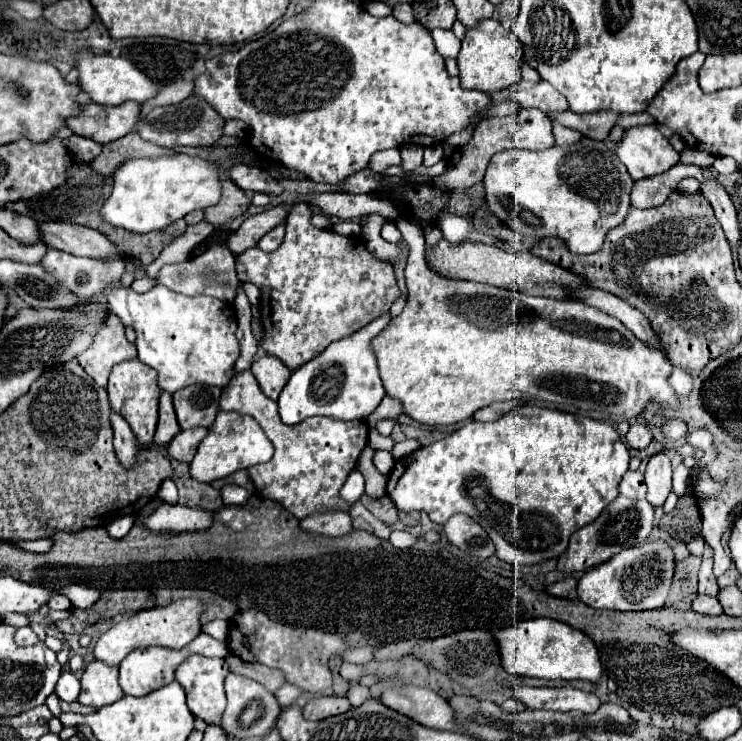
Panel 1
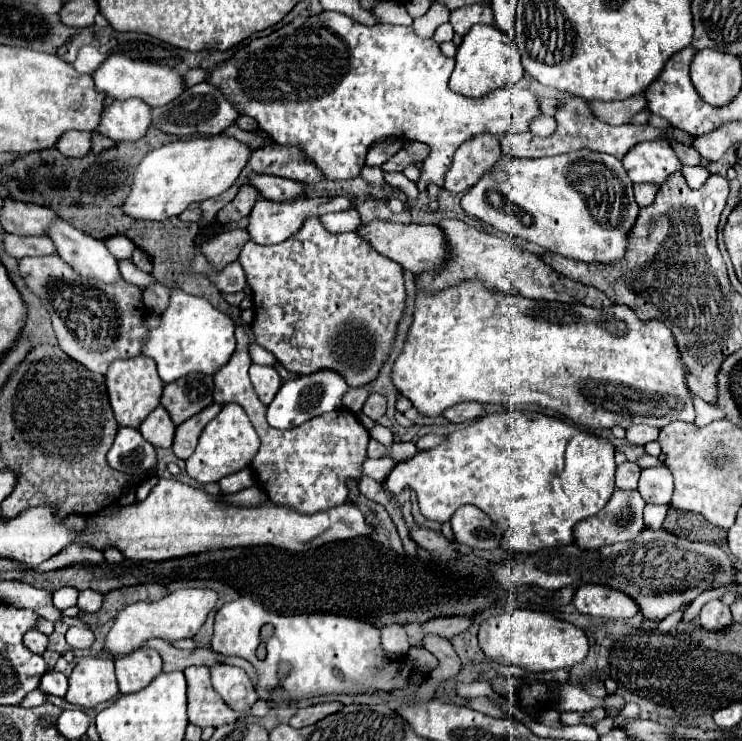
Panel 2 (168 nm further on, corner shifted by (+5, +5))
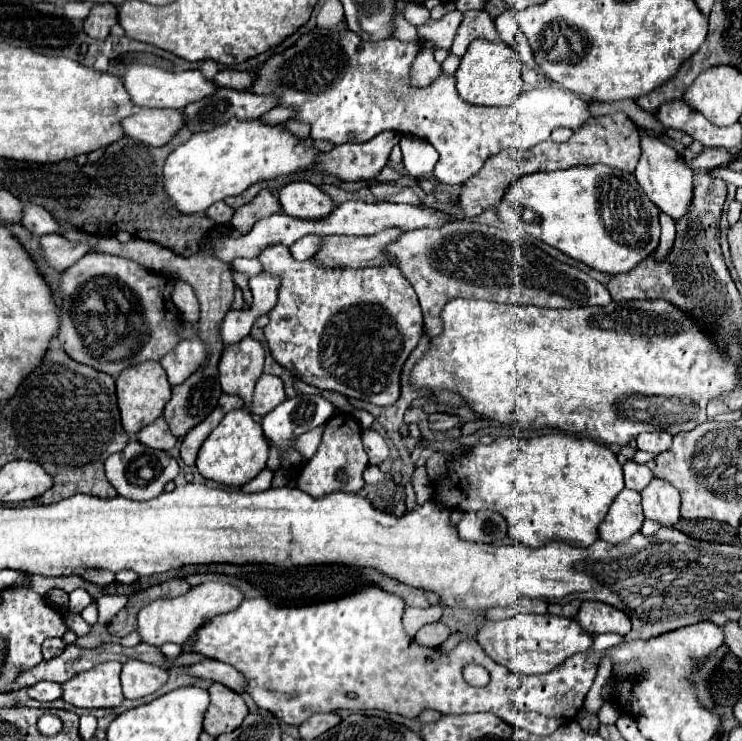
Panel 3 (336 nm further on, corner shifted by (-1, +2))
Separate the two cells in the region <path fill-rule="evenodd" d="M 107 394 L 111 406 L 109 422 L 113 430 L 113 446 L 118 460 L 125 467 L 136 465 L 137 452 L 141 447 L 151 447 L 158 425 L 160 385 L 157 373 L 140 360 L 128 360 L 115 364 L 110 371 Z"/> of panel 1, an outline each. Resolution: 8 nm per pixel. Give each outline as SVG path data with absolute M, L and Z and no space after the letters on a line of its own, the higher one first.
M137 359L120 362L120 364L115 364L112 367L105 387L111 410L126 420L141 447L151 447L158 425L159 397L161 394L160 385L157 384L157 373Z
M114 410L109 413L109 422L113 430L113 446L118 460L121 460L121 464L125 467L135 466L141 445L136 441L130 425Z

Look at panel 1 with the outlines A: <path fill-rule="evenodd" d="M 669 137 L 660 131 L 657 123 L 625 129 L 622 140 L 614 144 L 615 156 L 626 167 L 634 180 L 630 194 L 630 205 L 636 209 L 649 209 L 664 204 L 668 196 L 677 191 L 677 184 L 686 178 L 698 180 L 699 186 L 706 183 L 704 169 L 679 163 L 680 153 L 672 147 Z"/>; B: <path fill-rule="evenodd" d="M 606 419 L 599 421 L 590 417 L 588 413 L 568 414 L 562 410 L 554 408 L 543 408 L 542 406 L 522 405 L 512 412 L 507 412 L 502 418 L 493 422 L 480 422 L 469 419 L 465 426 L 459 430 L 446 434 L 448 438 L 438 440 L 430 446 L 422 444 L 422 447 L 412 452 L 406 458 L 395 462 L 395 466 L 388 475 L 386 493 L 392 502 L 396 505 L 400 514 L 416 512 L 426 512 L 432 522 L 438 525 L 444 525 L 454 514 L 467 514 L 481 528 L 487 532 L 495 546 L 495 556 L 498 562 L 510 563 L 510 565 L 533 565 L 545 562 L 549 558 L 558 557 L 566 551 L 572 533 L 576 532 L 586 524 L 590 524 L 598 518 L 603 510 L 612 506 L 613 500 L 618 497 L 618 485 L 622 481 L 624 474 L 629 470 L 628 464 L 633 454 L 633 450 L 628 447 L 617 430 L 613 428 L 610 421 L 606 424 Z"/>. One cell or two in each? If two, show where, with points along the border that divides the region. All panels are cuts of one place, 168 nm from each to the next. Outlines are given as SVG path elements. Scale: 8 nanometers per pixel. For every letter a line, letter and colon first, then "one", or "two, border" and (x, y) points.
A: two, border (679, 163), (676, 163), (662, 173), (656, 173), (634, 181)
B: one

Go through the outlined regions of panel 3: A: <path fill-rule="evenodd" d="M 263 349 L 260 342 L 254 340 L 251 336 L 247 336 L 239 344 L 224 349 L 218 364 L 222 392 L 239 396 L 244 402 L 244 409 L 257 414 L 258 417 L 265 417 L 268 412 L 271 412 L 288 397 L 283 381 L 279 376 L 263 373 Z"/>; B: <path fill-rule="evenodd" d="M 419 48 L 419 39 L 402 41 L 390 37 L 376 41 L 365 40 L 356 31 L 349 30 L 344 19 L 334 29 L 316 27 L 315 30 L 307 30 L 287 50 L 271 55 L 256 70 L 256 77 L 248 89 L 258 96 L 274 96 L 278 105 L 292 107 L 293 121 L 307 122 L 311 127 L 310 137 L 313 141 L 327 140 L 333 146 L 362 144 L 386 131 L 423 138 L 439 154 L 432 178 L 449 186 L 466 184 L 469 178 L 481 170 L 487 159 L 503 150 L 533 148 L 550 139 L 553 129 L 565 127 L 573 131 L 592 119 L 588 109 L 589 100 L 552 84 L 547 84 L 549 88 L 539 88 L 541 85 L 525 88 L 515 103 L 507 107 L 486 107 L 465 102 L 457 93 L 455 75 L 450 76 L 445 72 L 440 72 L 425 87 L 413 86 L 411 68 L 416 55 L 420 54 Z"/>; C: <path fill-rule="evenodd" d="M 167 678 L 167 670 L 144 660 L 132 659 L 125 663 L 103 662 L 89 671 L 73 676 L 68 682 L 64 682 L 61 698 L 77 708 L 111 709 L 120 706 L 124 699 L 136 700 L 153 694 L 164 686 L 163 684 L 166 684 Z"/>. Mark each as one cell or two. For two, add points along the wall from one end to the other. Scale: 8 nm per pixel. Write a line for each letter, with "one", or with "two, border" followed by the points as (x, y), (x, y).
A: two, border (264, 373), (254, 383), (250, 407), (252, 412)
B: one
C: two, border (122, 663), (119, 680), (122, 694), (125, 698)

